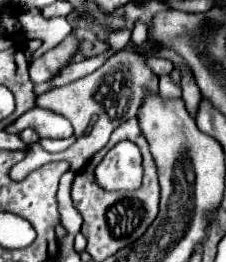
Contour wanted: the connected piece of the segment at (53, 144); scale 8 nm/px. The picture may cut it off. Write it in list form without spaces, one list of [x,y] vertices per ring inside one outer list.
[[[75,134],[68,138],[68,142],[66,140],[61,139],[48,139],[48,138],[41,138],[38,142],[43,147],[44,150],[50,153],[57,153],[62,150],[67,149],[75,142]]]

